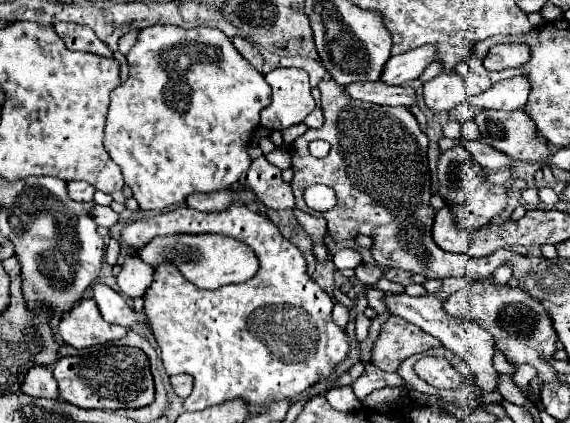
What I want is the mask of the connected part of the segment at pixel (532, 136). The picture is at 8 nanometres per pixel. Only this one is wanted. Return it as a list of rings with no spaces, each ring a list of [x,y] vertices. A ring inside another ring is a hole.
[[[482,110],[476,114],[474,122],[478,124],[482,132],[482,142],[494,146],[502,154],[510,156],[512,160],[522,160],[522,162],[538,162],[538,164],[548,164],[548,158],[552,156],[548,144],[542,144],[536,136],[536,124],[530,120],[530,116],[524,110]]]

